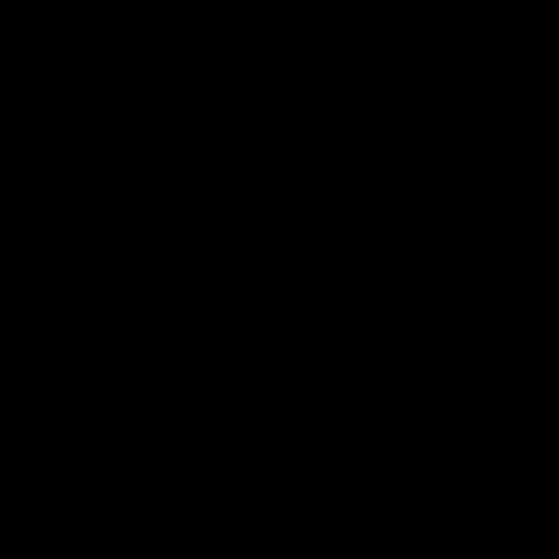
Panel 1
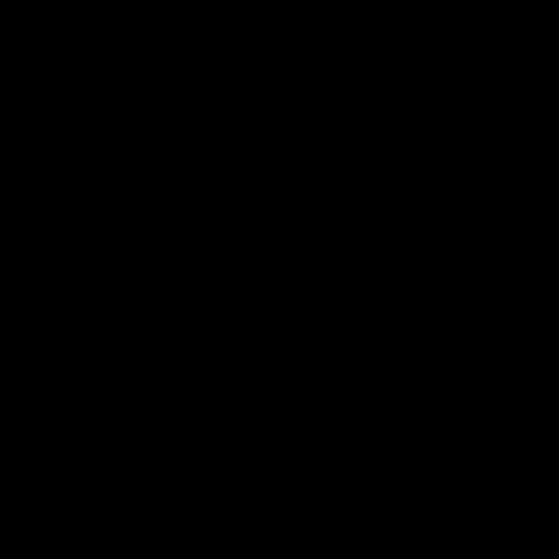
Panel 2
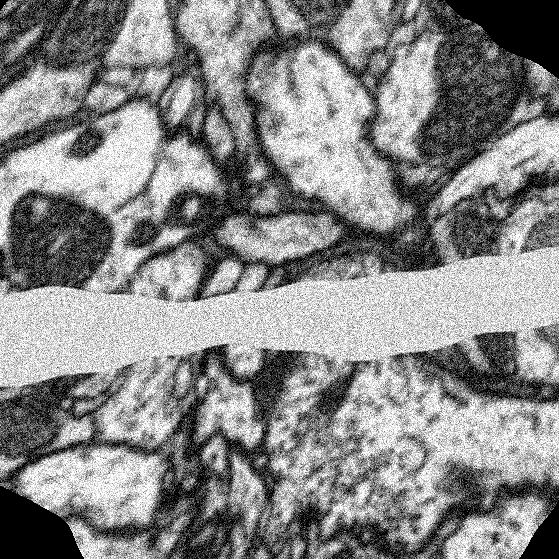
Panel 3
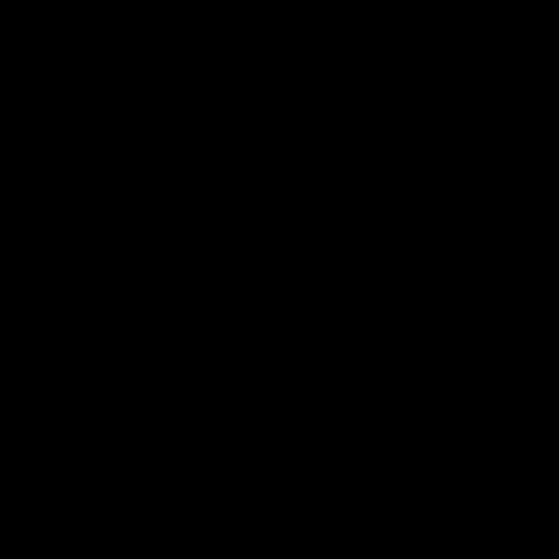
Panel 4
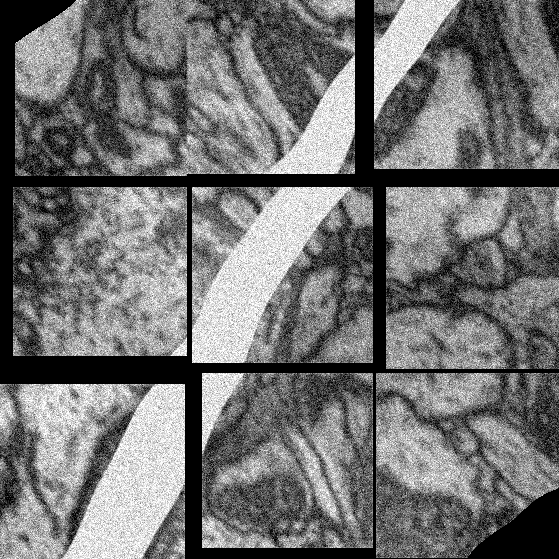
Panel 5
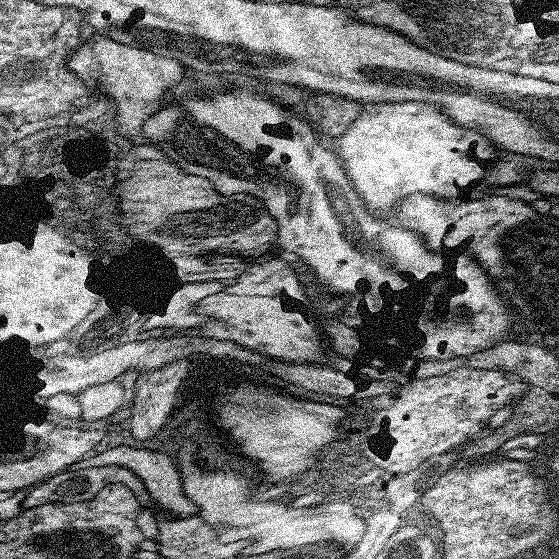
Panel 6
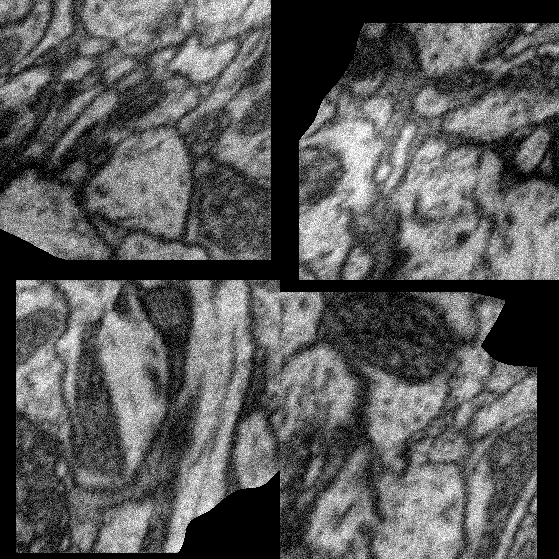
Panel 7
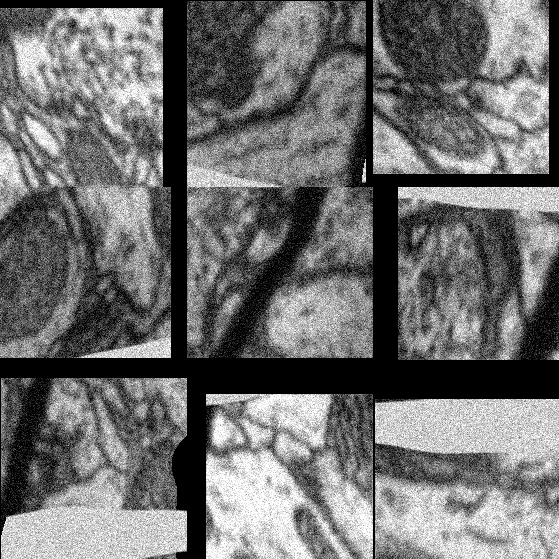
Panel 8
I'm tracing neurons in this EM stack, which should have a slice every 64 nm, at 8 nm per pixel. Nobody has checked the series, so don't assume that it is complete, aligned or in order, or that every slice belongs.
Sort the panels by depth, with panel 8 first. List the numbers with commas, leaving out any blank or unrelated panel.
8, 3, 5, 7, 6

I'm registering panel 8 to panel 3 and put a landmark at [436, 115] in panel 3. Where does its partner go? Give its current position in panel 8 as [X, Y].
[257, 56]

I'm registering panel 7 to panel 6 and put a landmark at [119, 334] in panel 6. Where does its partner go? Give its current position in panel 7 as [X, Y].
[157, 88]

